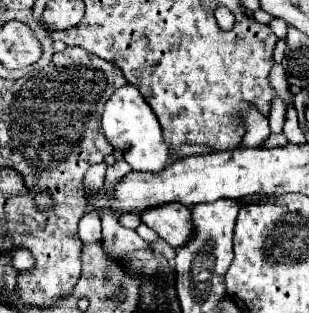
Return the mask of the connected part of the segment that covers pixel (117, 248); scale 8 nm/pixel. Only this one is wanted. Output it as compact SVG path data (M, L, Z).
M101 211L99 215L103 221L103 251L109 261L123 261L127 253L133 253L137 249L153 250L135 231L125 229L119 223L121 215L113 215L113 211Z

